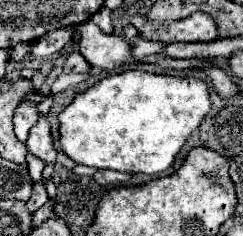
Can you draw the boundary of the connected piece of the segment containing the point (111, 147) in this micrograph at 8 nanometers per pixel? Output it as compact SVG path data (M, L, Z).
M122 71L100 79L58 115L62 151L76 163L122 173L166 171L190 133L210 111L208 87L200 79Z

